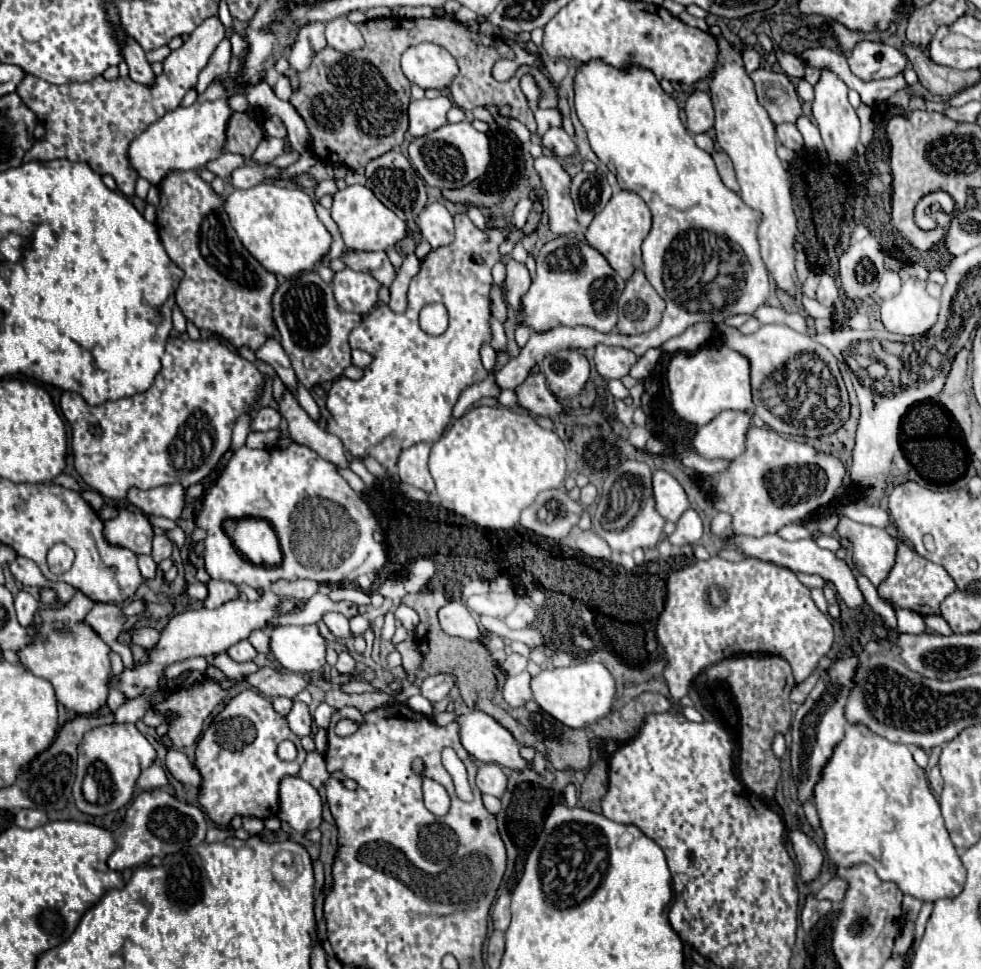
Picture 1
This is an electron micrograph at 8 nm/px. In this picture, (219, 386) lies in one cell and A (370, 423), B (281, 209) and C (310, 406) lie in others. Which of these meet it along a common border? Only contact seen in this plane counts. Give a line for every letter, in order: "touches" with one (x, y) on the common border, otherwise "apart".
A: apart
B: apart
C: apart

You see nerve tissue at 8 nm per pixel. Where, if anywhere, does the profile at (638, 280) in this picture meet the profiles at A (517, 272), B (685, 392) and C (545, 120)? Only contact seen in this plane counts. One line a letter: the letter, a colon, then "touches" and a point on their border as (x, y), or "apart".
A: apart
B: apart
C: apart

